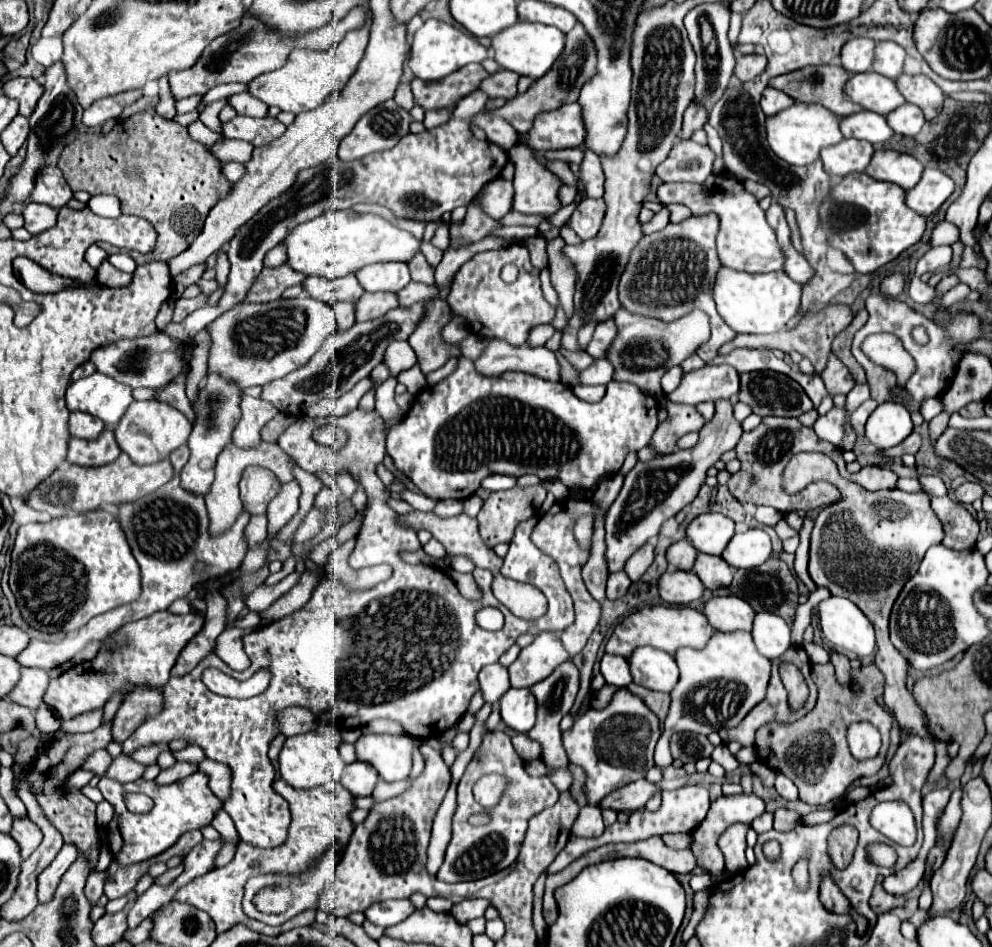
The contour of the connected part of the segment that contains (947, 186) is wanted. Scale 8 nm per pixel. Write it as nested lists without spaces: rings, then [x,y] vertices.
[[[925,169],[921,181],[905,191],[905,203],[919,215],[935,213],[941,203],[953,193],[955,183],[951,177],[941,173],[939,169]]]

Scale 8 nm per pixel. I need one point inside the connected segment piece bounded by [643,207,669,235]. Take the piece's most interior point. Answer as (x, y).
(661, 219)

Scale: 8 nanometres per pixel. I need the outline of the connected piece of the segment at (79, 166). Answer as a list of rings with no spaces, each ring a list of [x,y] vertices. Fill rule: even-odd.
[[[147,107],[145,111],[139,111],[129,119],[115,123],[115,127],[105,135],[79,133],[79,137],[63,149],[59,157],[59,169],[63,171],[63,177],[67,179],[71,191],[117,195],[117,199],[121,201],[123,213],[143,217],[155,229],[161,229],[159,241],[149,255],[141,255],[135,251],[129,253],[139,265],[157,261],[157,259],[169,261],[173,259],[173,255],[183,253],[193,243],[193,239],[201,233],[209,209],[225,193],[231,191],[231,183],[221,175],[221,161],[213,157],[201,143],[191,139],[187,133],[187,127],[181,127],[177,121],[157,115],[153,107]]]

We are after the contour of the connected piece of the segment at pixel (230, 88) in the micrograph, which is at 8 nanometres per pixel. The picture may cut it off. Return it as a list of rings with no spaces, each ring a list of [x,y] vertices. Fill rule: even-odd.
[[[229,83],[229,85],[219,85],[219,87],[213,87],[201,101],[199,105],[199,111],[203,111],[203,107],[211,101],[217,101],[221,97],[229,97],[229,95],[235,95],[235,93],[241,93],[241,91],[247,91],[247,85],[239,85],[239,83]]]

